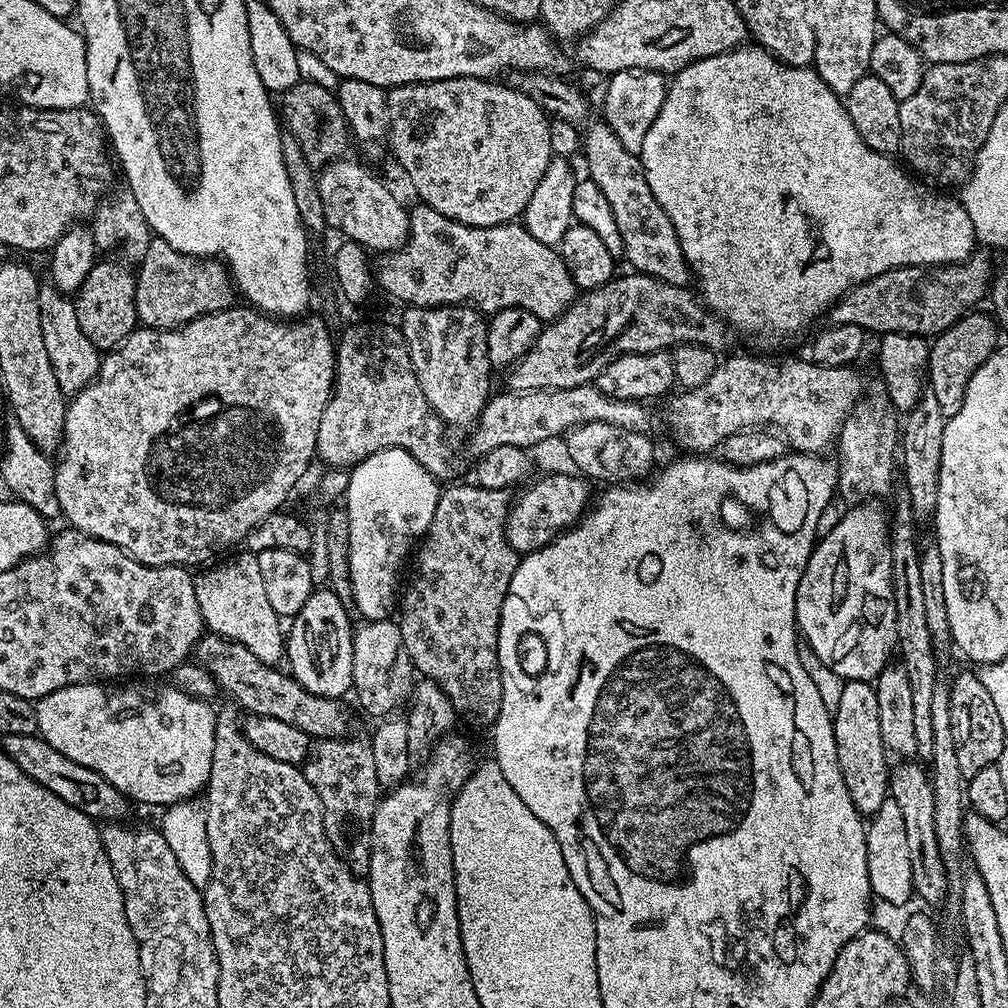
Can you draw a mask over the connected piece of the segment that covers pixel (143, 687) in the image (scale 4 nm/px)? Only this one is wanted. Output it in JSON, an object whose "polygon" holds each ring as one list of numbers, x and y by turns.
{"polygon":[[93,682,91,684,75,684,74,686,66,686,62,690,54,690,54,694,48,694,35,701,37,733,44,740,50,742,50,746,54,746,54,750,58,750,58,754,66,754,66,758,78,762,78,766,86,766,90,770,102,774,102,778,106,778,106,782,110,782,110,786,117,788,129,801,135,802,137,800,140,804,160,804,159,806,191,801,196,798,199,792,201,795,208,787,210,766,214,758,217,713,212,712,211,706,206,701,199,700,198,697,191,696,190,693,183,692,180,688,171,688,168,684,156,684,160,682,132,683,136,682]]}

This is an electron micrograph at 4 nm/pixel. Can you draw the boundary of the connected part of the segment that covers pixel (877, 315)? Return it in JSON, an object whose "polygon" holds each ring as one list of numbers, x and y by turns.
{"polygon":[[973,251,968,259,961,264,941,264,929,267,921,271,919,268,895,268,889,272,878,274,858,286,854,286,844,296,841,296,826,316,834,324,853,324,863,328,865,333,883,334,885,332,909,332,915,336,935,338,944,332,951,324,957,323,967,313,971,313,977,307,980,299,989,295,994,279,994,267,992,260,987,256,987,251]]}

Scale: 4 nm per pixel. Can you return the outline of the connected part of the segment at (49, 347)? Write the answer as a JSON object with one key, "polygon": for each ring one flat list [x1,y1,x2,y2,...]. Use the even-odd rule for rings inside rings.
{"polygon":[[52,283,40,284,38,306,41,308,43,345,46,346,47,357,50,358,50,365,53,366,54,378,58,378,58,386,64,392,65,397,77,396,89,382,96,378,102,359,101,349,96,348,94,342,90,342,90,338,86,338,86,334,82,334,82,326,78,326,75,303,65,293,59,292]]}

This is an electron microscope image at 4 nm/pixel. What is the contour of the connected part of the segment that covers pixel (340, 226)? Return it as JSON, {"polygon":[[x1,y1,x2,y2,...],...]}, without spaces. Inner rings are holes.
{"polygon":[[341,158,319,169,322,207,326,210,326,222,331,231,341,232,341,237,360,244,369,253,395,252,408,241,408,217,396,196,371,172,349,158]]}

